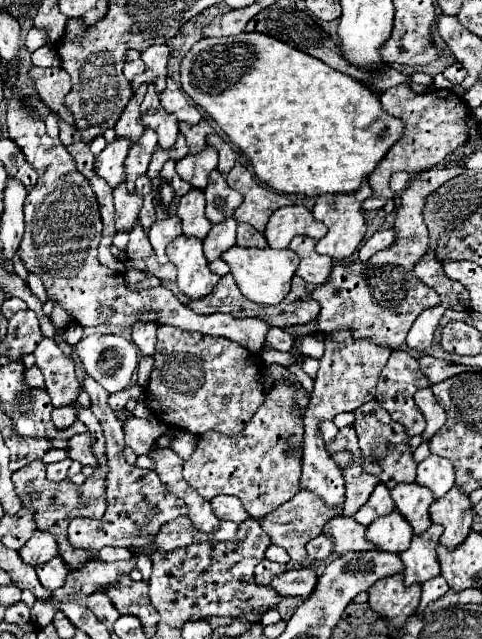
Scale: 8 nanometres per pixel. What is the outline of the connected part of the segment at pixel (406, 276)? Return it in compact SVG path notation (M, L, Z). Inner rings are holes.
M448 155L438 165L414 175L414 179L400 195L400 207L396 211L396 223L394 223L394 235L396 235L394 243L378 251L366 263L360 261L334 267L328 283L312 291L312 297L320 303L322 309L318 319L306 325L308 331L328 335L330 331L342 325L352 325L352 333L358 339L368 337L378 345L408 351L416 359L418 355L422 355L406 345L406 333L410 331L412 323L424 309L436 307L440 303L440 295L434 289L418 283L412 273L414 263L418 263L428 249L428 231L422 219L422 209L430 193L434 193L440 185L448 183L450 179L462 175L464 171L466 169L458 165L454 157Z

